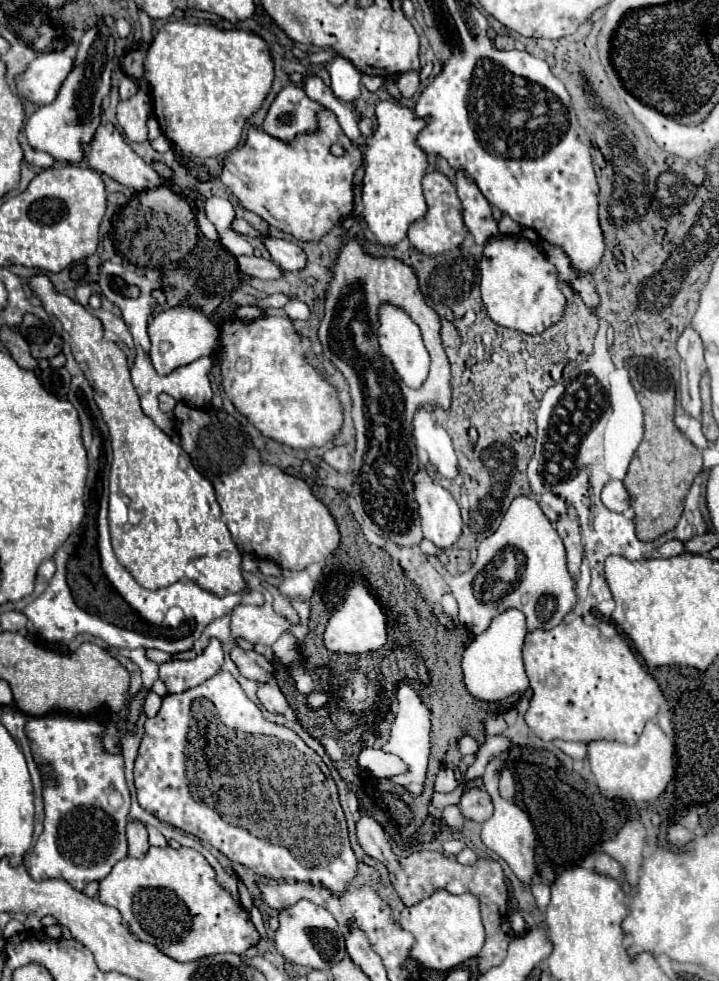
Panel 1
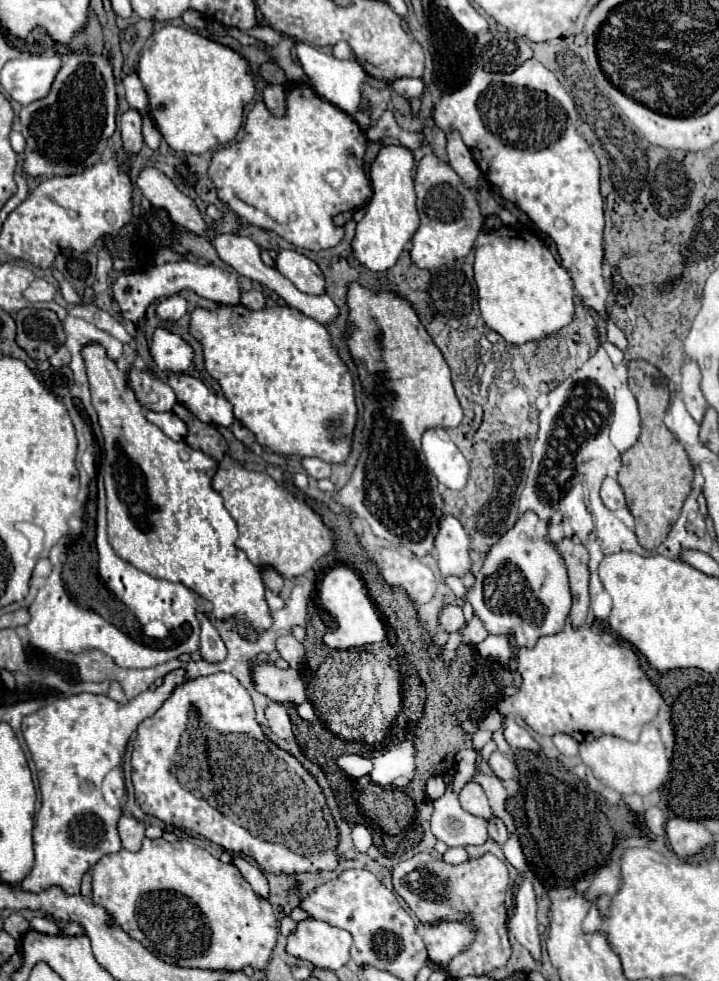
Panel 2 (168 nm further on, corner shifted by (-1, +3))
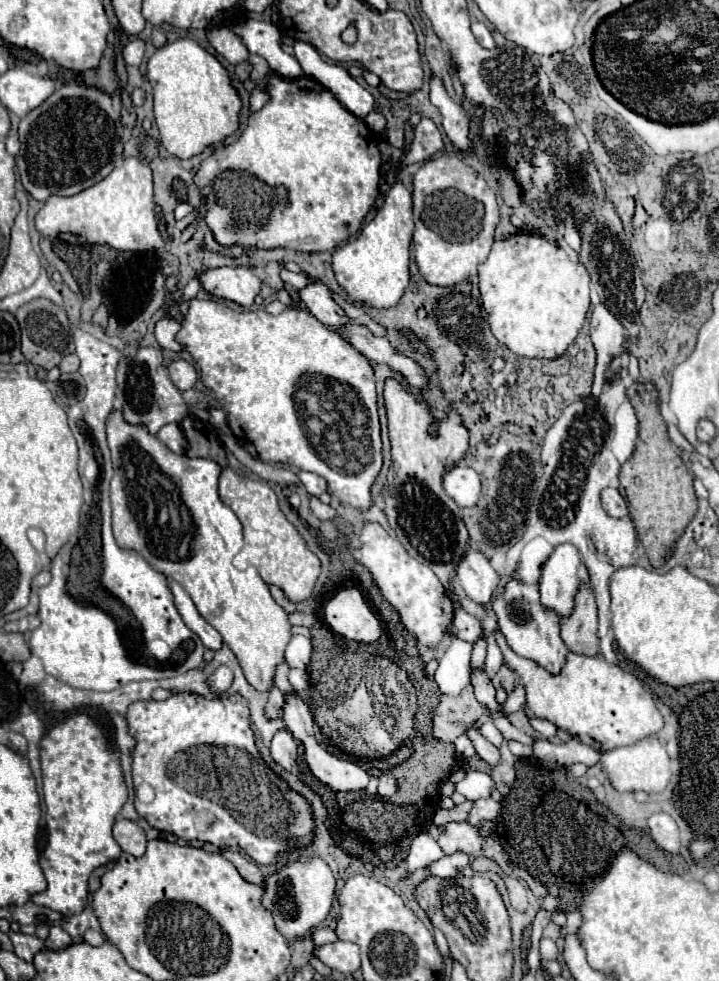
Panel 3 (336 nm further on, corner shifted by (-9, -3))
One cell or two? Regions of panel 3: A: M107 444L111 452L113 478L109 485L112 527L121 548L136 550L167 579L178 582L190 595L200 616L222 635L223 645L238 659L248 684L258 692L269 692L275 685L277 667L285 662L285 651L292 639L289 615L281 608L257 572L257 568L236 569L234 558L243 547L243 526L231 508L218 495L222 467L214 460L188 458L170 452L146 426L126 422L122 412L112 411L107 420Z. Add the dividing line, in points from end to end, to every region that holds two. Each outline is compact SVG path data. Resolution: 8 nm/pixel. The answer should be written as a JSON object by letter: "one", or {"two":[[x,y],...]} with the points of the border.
{"A":"one"}

